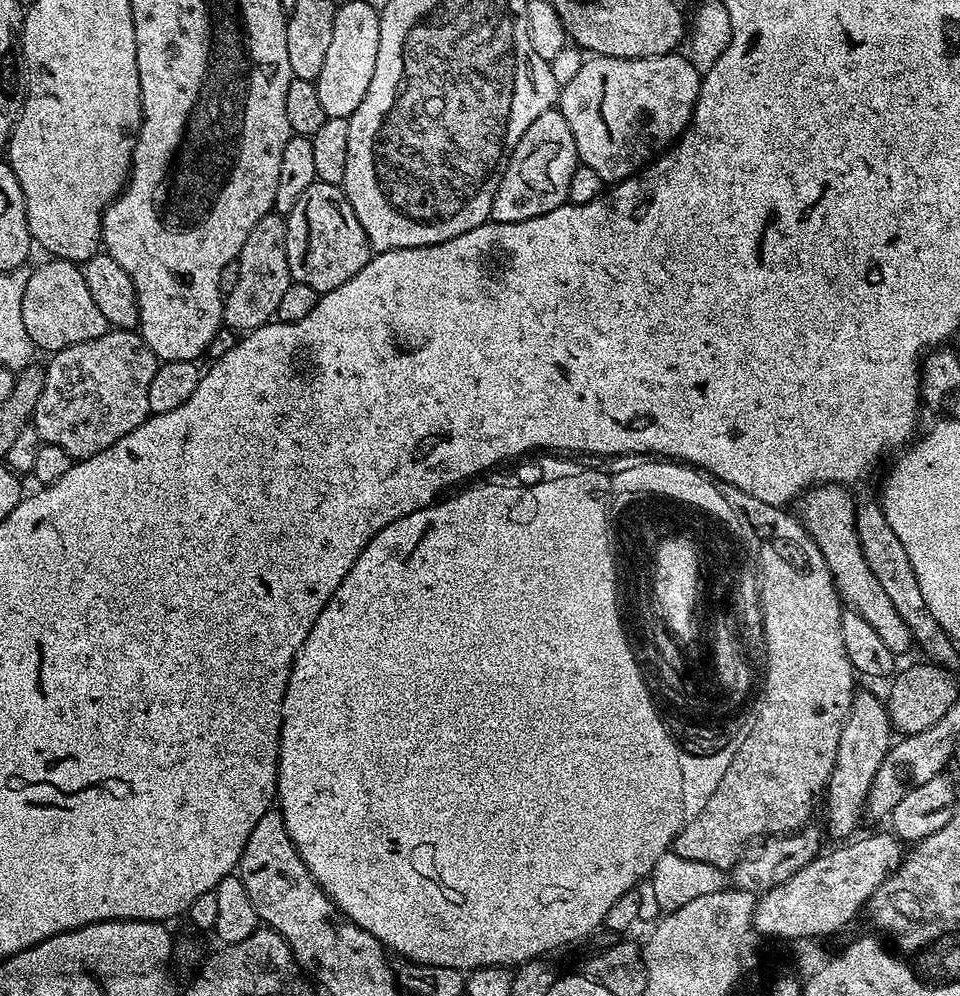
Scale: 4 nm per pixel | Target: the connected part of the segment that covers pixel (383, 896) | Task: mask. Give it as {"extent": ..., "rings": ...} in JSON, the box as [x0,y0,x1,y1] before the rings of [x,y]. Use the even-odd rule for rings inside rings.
{"extent":[276,458,685,970],"rings":[[[550,458],[539,464],[524,464],[513,472],[507,472],[507,467],[504,466],[497,467],[479,477],[482,492],[460,492],[456,500],[441,499],[440,508],[420,508],[414,516],[407,516],[378,530],[378,534],[370,538],[362,554],[358,554],[354,566],[350,566],[350,574],[342,578],[342,586],[334,590],[327,609],[318,614],[316,625],[312,627],[306,642],[302,642],[296,659],[292,661],[280,711],[280,761],[276,783],[278,810],[290,838],[296,842],[302,862],[306,862],[310,874],[319,879],[322,890],[340,907],[341,913],[362,926],[362,930],[374,934],[374,938],[378,938],[385,949],[392,951],[393,948],[400,958],[413,964],[454,966],[461,970],[471,970],[495,964],[519,966],[525,960],[547,957],[547,952],[564,948],[567,944],[590,935],[596,927],[599,929],[610,906],[614,906],[614,902],[618,902],[622,894],[633,891],[639,880],[647,881],[651,877],[658,858],[669,852],[677,834],[685,825],[681,817],[680,771],[676,748],[673,748],[672,740],[665,735],[656,712],[650,707],[640,676],[636,676],[636,664],[632,664],[632,656],[628,656],[628,648],[624,648],[620,624],[616,624],[616,607],[612,604],[612,560],[608,553],[608,543],[604,540],[604,507],[599,498],[605,491],[606,472],[576,472],[580,466],[570,460],[573,459],[560,459],[560,468],[556,468],[556,472],[550,466]]]}

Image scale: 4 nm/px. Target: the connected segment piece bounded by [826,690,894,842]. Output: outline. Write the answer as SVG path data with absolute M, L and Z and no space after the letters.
M857 691L852 697L850 714L842 726L842 738L838 738L838 754L826 789L828 832L836 842L844 842L857 835L856 827L860 820L865 819L864 803L870 794L870 786L893 743L894 729L885 701L881 697L879 700L872 692Z

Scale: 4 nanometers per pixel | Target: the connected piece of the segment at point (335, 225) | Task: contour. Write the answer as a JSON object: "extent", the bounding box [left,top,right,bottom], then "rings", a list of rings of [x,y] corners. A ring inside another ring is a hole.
{"extent":[286,180,374,294],"rings":[[[321,180],[306,186],[294,202],[294,210],[286,213],[288,225],[286,226],[286,258],[290,262],[290,274],[297,284],[310,286],[321,294],[342,286],[342,282],[350,282],[362,266],[371,260],[374,253],[368,245],[366,230],[362,230],[362,222],[358,222],[358,214],[354,214],[354,206],[346,198],[343,187],[339,184],[327,184]]]}

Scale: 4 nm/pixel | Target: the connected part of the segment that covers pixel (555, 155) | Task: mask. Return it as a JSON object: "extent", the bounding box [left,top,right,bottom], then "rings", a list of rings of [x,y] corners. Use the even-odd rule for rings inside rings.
{"extent":[491,107,578,226],"rings":[[[555,107],[538,114],[526,134],[518,138],[518,146],[508,156],[504,165],[502,182],[494,194],[491,219],[500,226],[510,226],[542,214],[550,214],[558,206],[568,203],[570,178],[578,167],[576,143],[566,118]]]}

